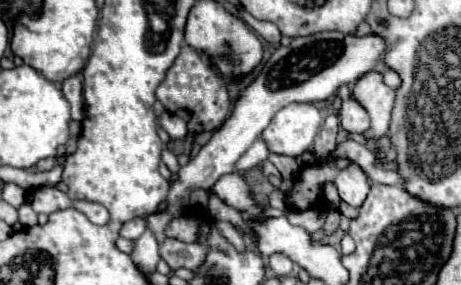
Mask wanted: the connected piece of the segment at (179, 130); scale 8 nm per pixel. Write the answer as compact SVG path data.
M163 112L159 116L159 124L163 126L163 130L171 136L171 140L185 140L191 132L187 128L187 122L171 112Z

